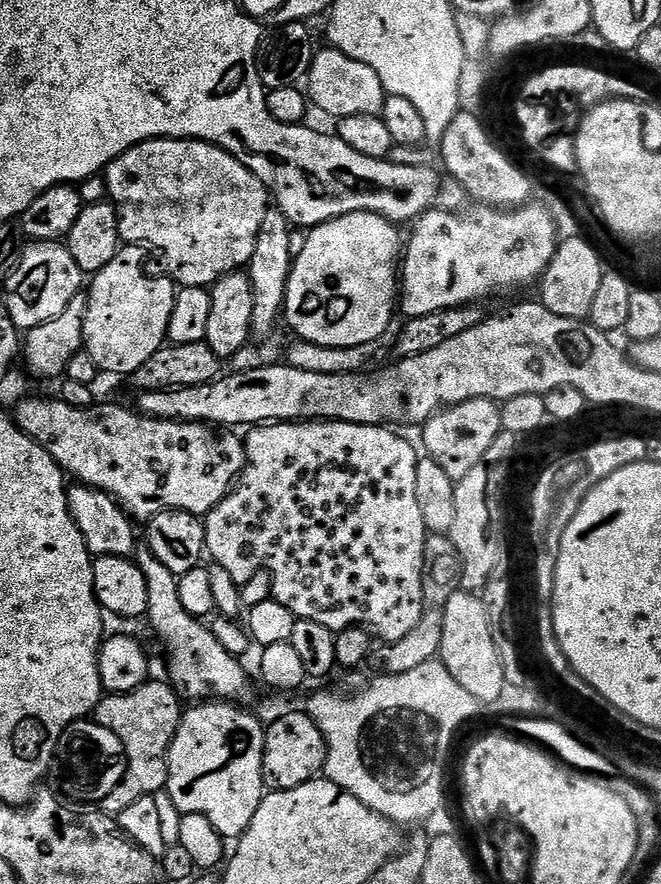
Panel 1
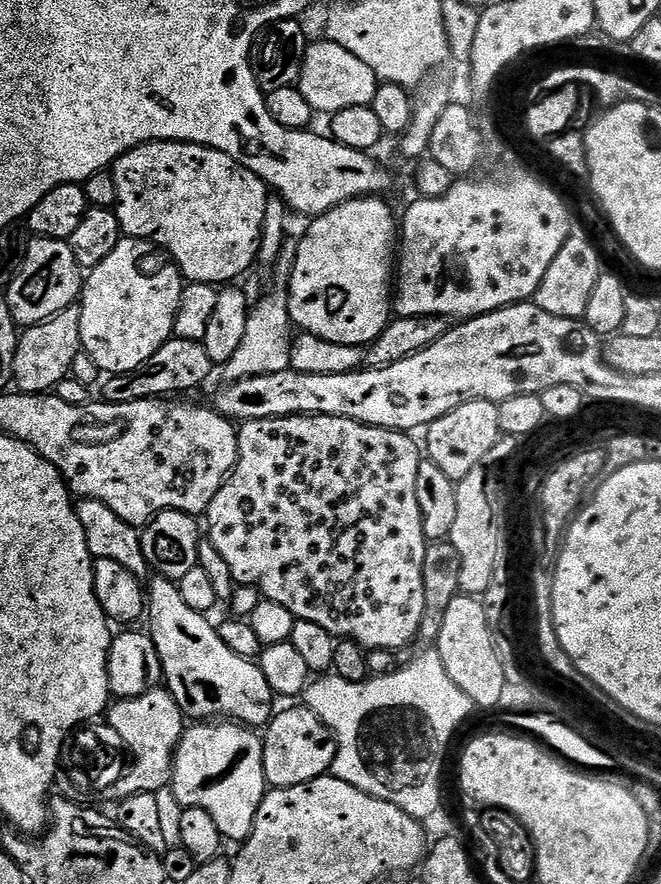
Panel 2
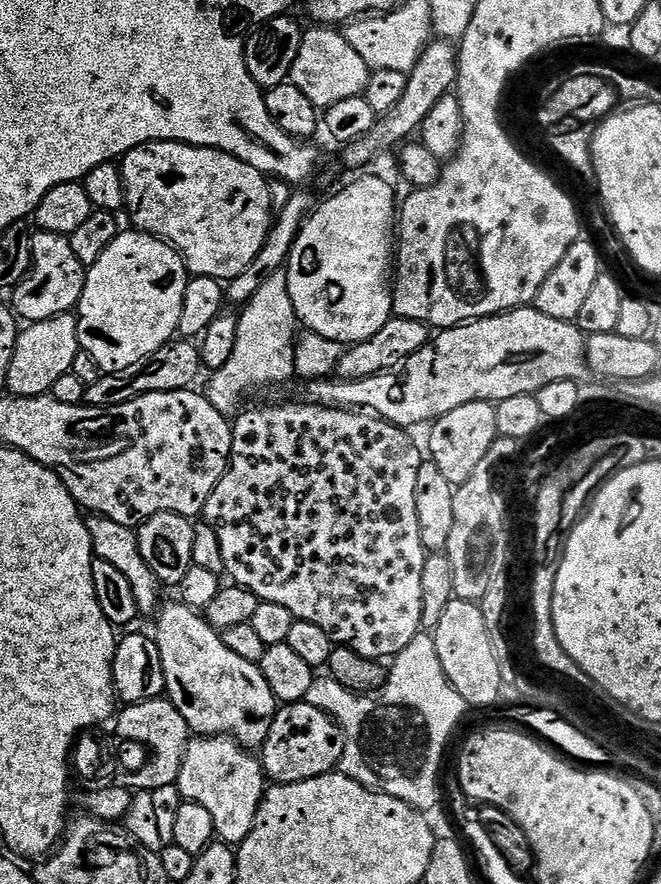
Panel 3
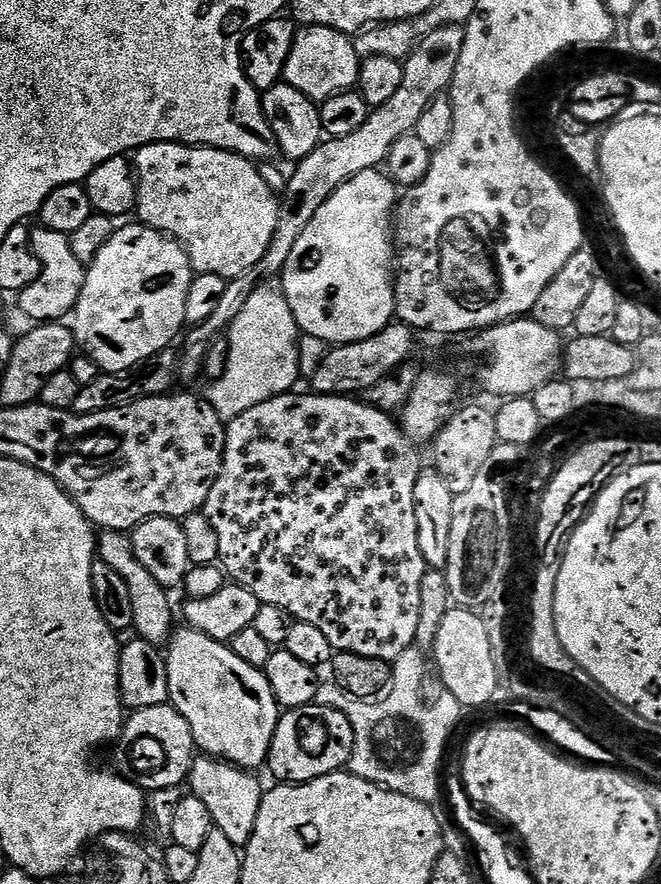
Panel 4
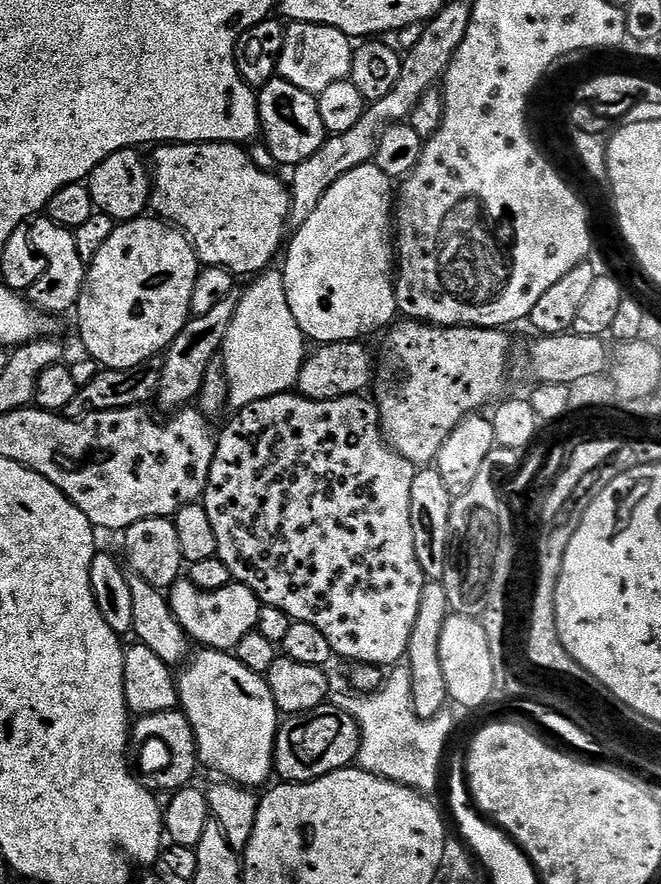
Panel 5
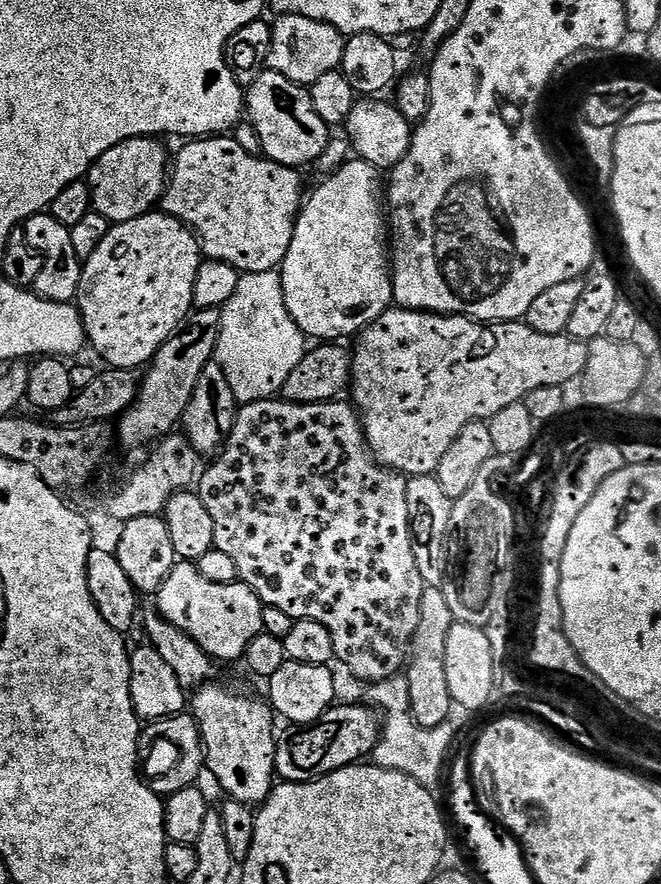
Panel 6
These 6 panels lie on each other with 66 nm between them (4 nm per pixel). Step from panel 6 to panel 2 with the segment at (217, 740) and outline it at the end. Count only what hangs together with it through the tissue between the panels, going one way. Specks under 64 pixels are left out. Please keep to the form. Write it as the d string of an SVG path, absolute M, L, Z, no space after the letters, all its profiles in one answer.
M164 576L151 577L146 590L146 614L150 618L148 633L158 650L159 661L163 666L163 683L174 698L184 716L192 722L206 722L217 719L217 714L234 719L249 727L265 727L275 713L275 693L270 690L266 676L255 661L242 658L226 646L219 629L208 620L205 613L190 608L181 596L179 585Z

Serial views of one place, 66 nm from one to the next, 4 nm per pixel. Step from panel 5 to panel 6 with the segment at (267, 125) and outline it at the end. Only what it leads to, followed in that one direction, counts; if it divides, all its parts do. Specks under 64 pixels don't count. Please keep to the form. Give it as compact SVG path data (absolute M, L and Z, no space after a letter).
M271 70L261 72L253 84L247 85L246 120L252 123L260 139L259 151L267 159L287 168L300 170L303 164L315 165L330 139L328 124L322 122L314 111L311 91L305 85L290 82L290 78Z

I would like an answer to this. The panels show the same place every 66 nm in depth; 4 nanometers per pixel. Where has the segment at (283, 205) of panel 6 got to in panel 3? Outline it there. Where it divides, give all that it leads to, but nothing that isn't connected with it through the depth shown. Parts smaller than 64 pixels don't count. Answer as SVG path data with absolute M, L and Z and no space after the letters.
M153 140L150 144L138 146L122 157L119 169L121 176L124 177L124 203L126 213L128 212L129 218L132 219L131 227L135 231L156 236L176 249L177 254L184 259L184 265L188 267L189 277L201 276L202 278L214 278L221 282L231 282L234 278L238 278L238 274L242 274L242 270L250 267L254 258L258 258L258 250L262 250L268 237L268 231L271 230L274 223L274 209L270 202L270 190L268 189L269 177L265 173L254 170L254 166L217 148L198 148L195 144L181 144L179 140Z

